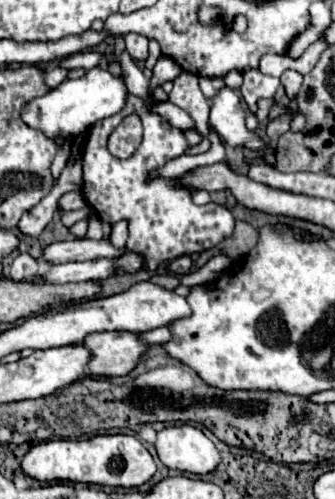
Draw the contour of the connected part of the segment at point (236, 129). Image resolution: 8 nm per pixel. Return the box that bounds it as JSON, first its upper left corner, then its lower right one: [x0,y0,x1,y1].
[210,86,274,166]

